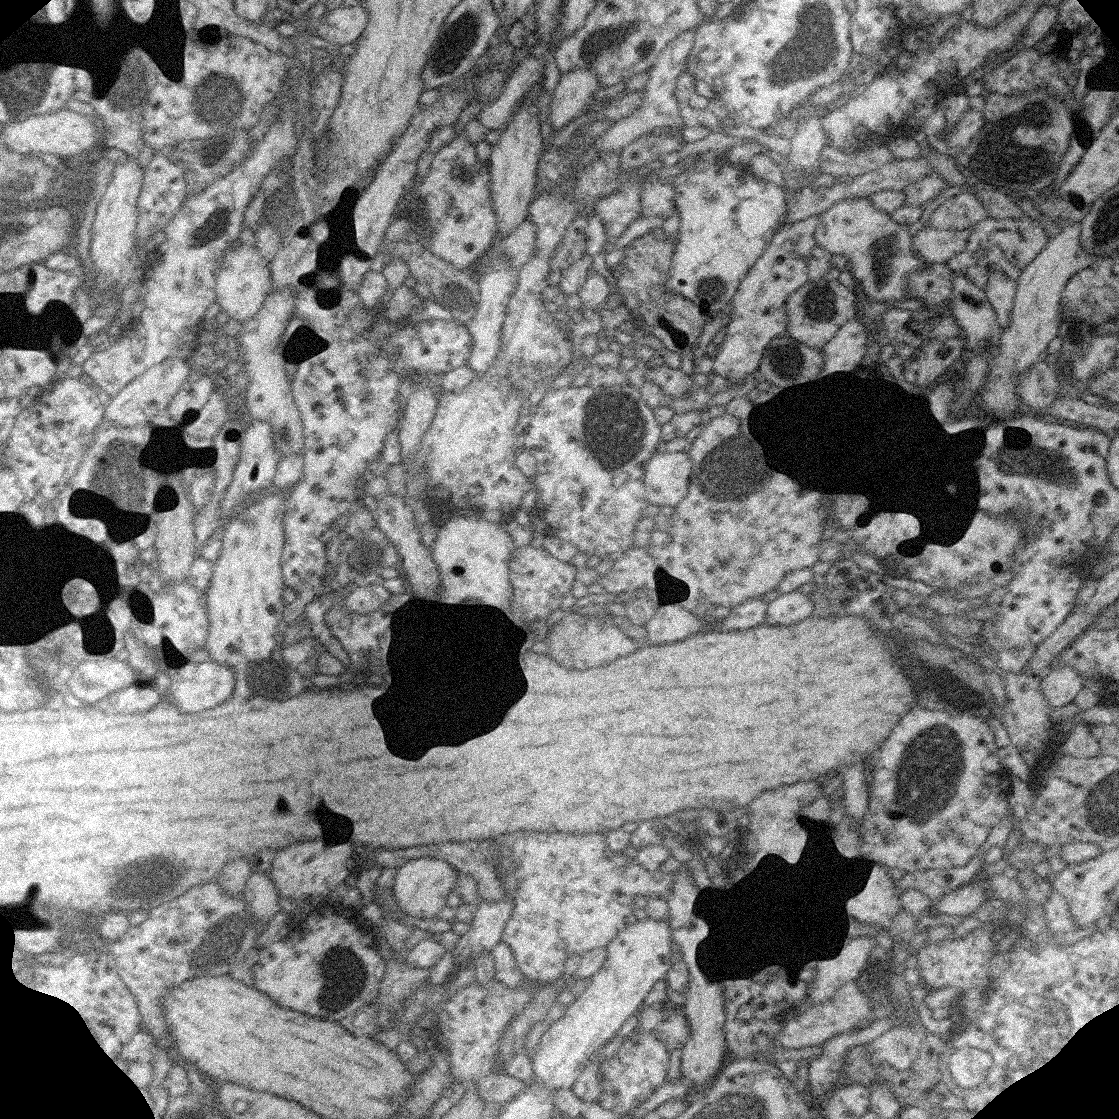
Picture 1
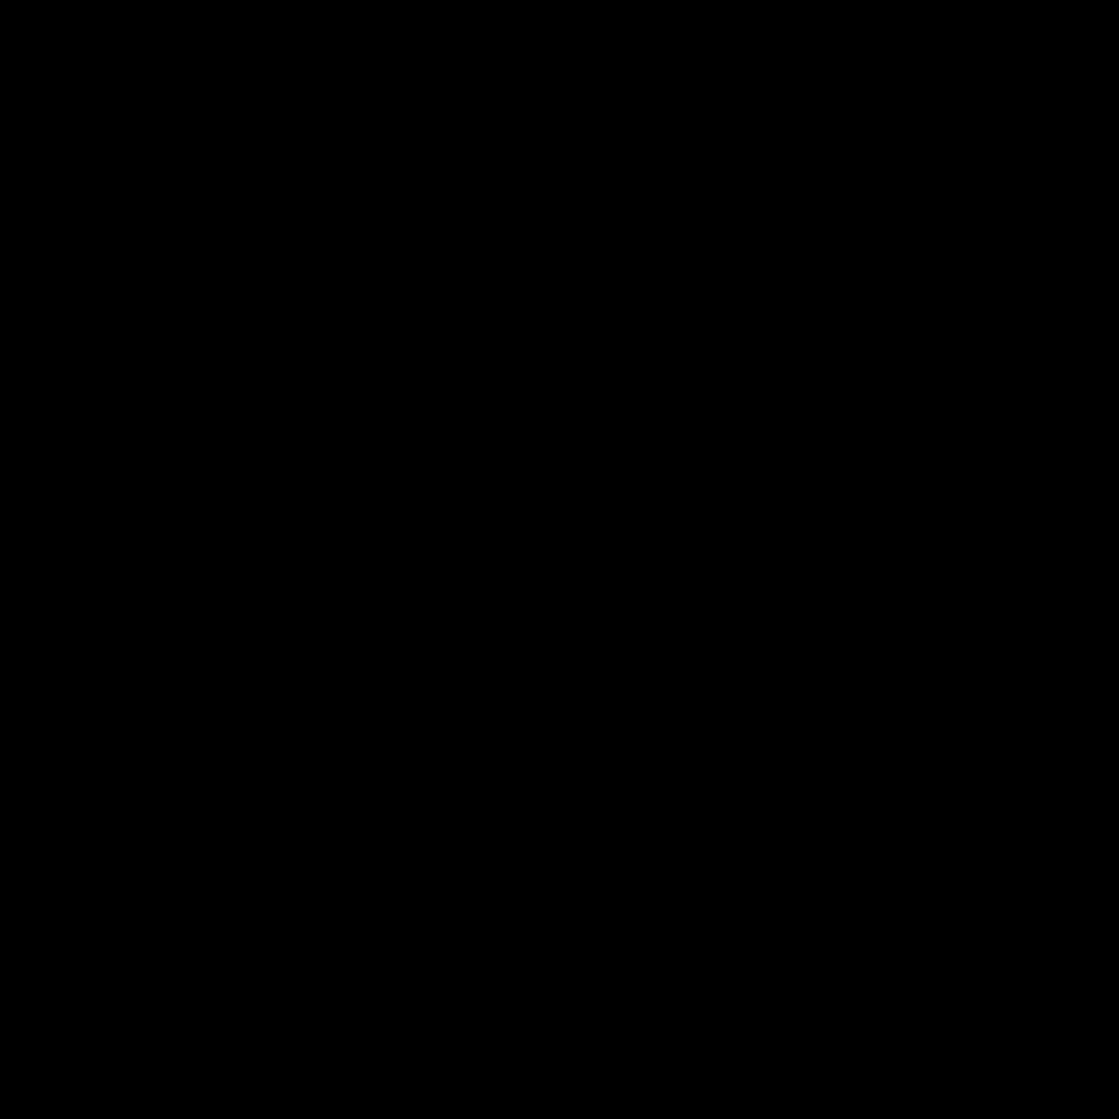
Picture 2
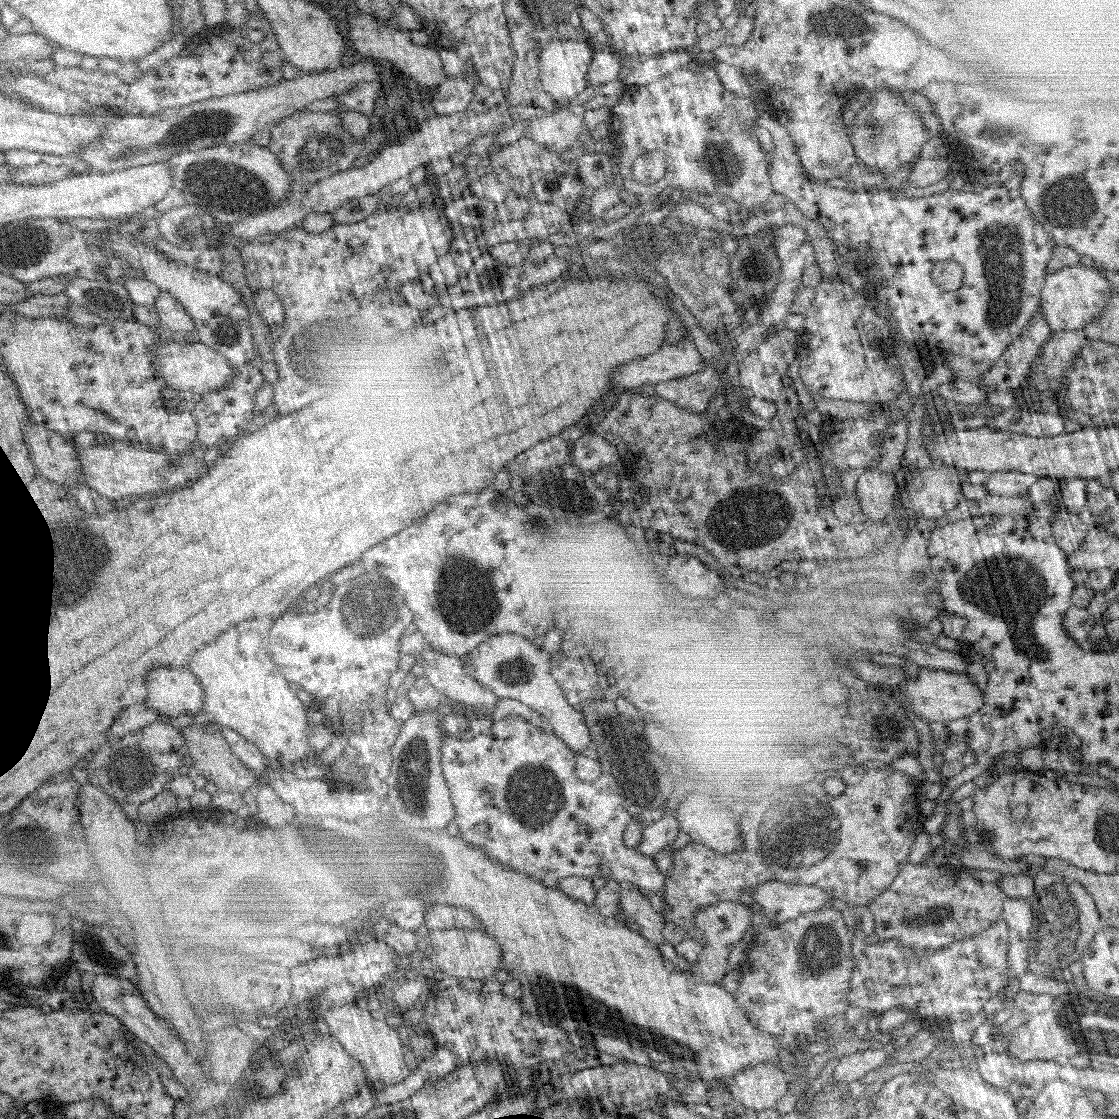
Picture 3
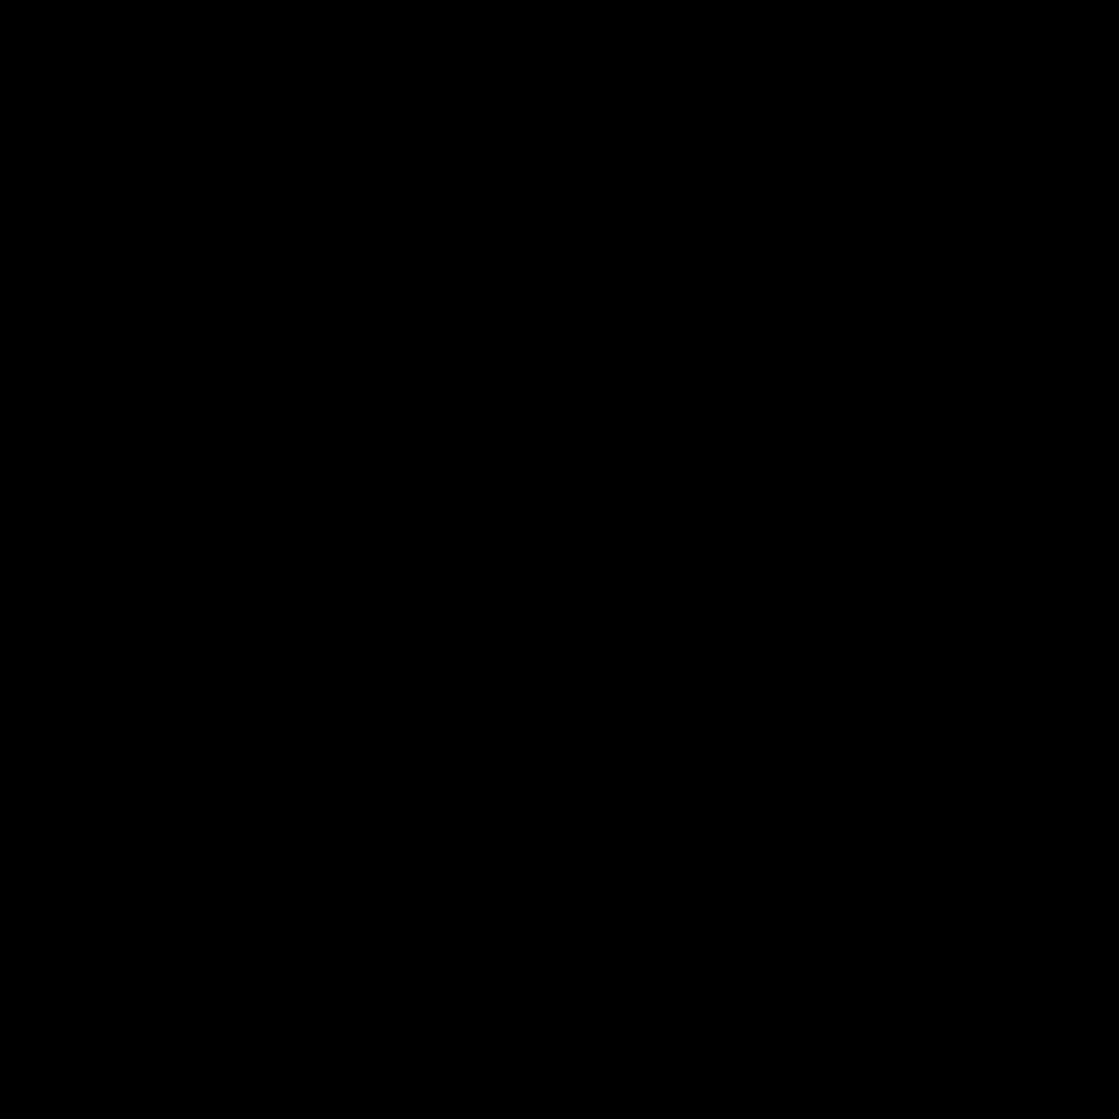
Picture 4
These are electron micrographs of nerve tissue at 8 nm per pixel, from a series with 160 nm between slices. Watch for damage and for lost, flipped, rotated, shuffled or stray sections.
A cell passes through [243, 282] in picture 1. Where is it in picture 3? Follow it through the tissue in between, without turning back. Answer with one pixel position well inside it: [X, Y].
[469, 954]

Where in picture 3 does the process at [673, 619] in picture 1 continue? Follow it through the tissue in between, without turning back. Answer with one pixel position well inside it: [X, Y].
[590, 452]

